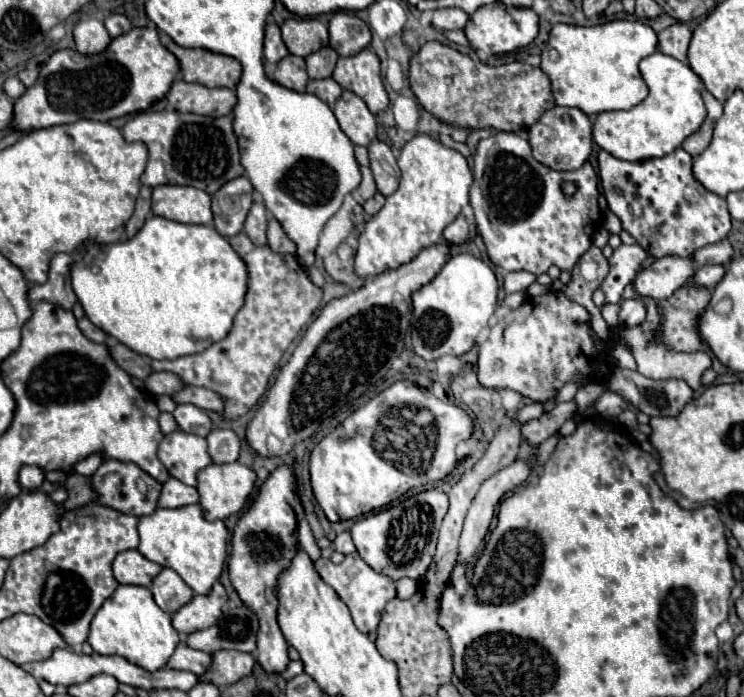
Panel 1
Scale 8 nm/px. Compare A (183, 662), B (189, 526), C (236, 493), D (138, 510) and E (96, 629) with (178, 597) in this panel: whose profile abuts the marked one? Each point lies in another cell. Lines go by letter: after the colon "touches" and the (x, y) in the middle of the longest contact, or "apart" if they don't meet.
A: apart
B: touches (181, 578)
C: apart
D: apart
E: touches (157, 603)

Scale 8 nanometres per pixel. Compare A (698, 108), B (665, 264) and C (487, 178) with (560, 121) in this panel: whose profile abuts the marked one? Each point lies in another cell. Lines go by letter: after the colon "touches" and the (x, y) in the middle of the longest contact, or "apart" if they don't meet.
A: touches (591, 132)
B: apart
C: touches (547, 165)

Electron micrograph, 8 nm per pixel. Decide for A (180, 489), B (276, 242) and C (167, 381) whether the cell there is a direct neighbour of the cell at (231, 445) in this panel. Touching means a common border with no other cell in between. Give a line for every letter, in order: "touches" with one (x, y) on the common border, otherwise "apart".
A: apart
B: apart
C: apart

